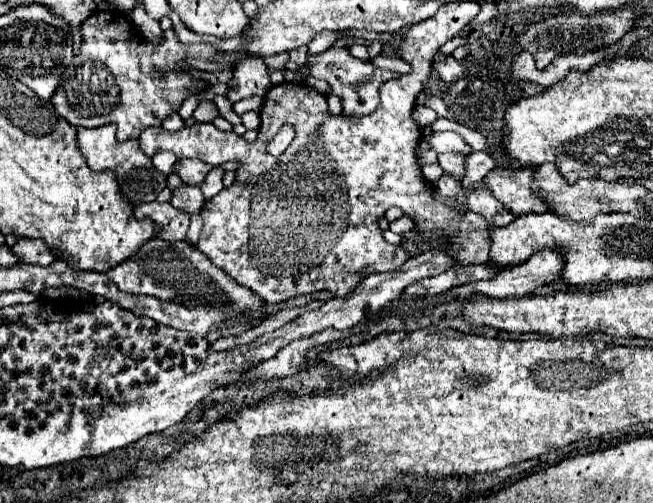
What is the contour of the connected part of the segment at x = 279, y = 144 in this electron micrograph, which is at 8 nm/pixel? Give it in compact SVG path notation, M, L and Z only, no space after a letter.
M284 126L284 128L282 128L282 130L268 142L268 154L272 154L272 156L280 156L280 154L290 146L292 138L294 138L294 130L292 130L292 126Z

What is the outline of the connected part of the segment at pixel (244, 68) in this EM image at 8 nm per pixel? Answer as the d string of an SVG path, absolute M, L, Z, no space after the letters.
M246 56L232 66L232 80L228 82L226 98L234 104L254 94L266 96L272 88L268 68L260 56Z

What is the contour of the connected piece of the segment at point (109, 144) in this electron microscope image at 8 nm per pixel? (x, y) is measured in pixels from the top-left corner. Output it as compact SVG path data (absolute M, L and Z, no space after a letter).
M104 124L100 128L76 128L78 130L78 148L84 154L92 170L112 170L116 174L122 194L130 202L154 202L160 190L166 188L166 176L152 166L152 160L144 156L136 140L118 142L116 124Z

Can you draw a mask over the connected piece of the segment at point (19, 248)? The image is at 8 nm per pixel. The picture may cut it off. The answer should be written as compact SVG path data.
M18 238L16 244L12 246L12 250L22 258L22 262L28 262L28 264L48 266L54 260L58 260L56 252L52 252L44 244L44 240L24 240L24 238Z

